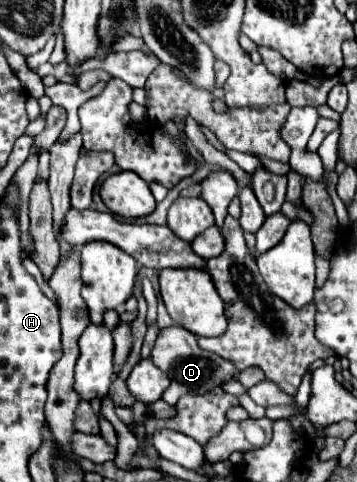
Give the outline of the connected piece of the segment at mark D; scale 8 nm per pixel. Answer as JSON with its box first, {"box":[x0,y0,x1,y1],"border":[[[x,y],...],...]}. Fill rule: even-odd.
{"box":[152,326,236,404],"border":[[[168,326],[158,332],[158,338],[152,346],[152,362],[170,378],[170,386],[162,396],[162,400],[168,404],[176,404],[184,394],[206,394],[208,390],[220,386],[224,380],[232,378],[236,372],[236,368],[222,360],[218,354],[202,350],[196,342],[196,336],[186,332],[182,326]]]}

